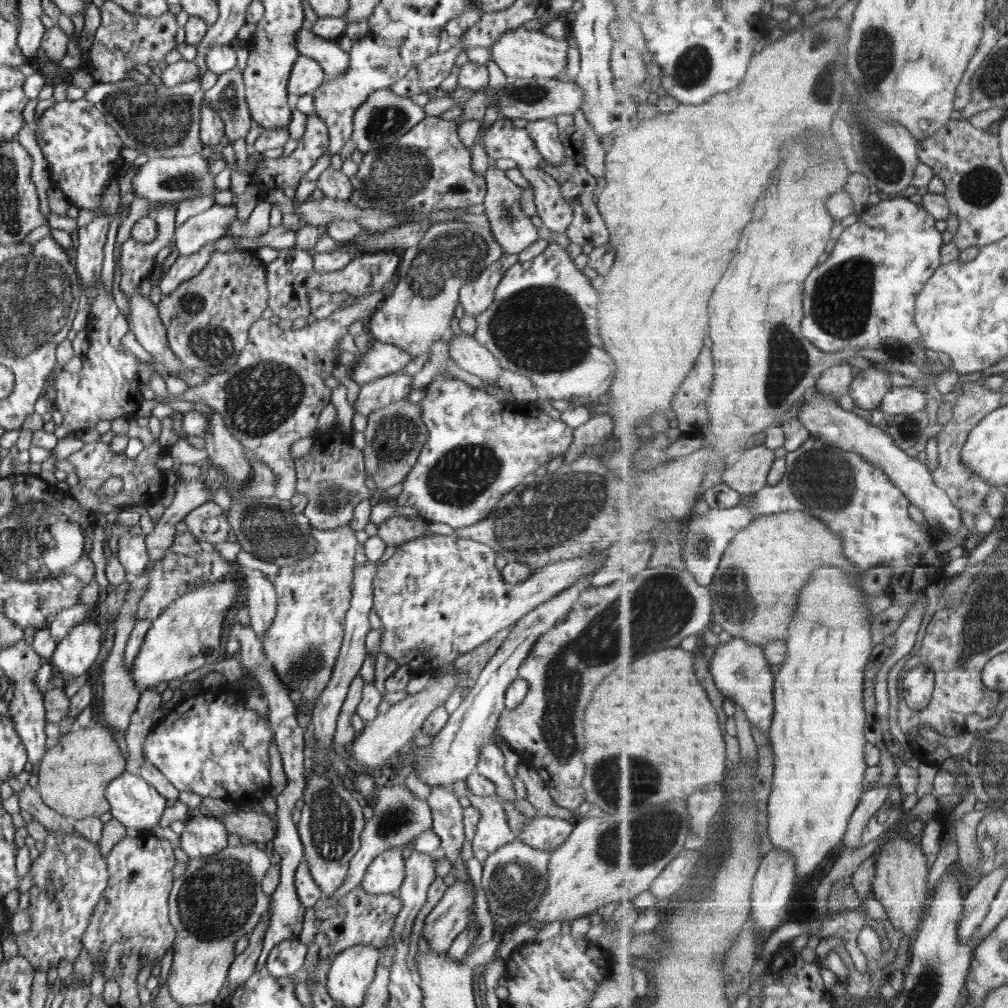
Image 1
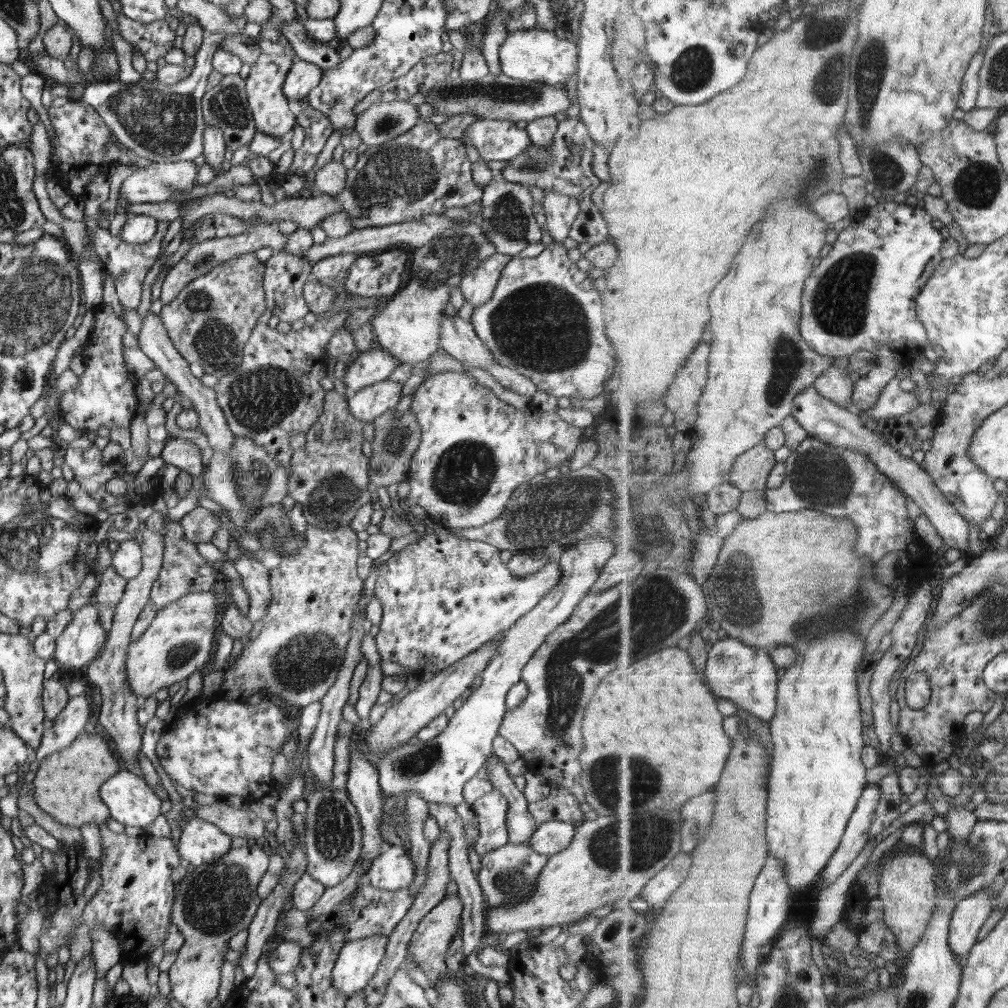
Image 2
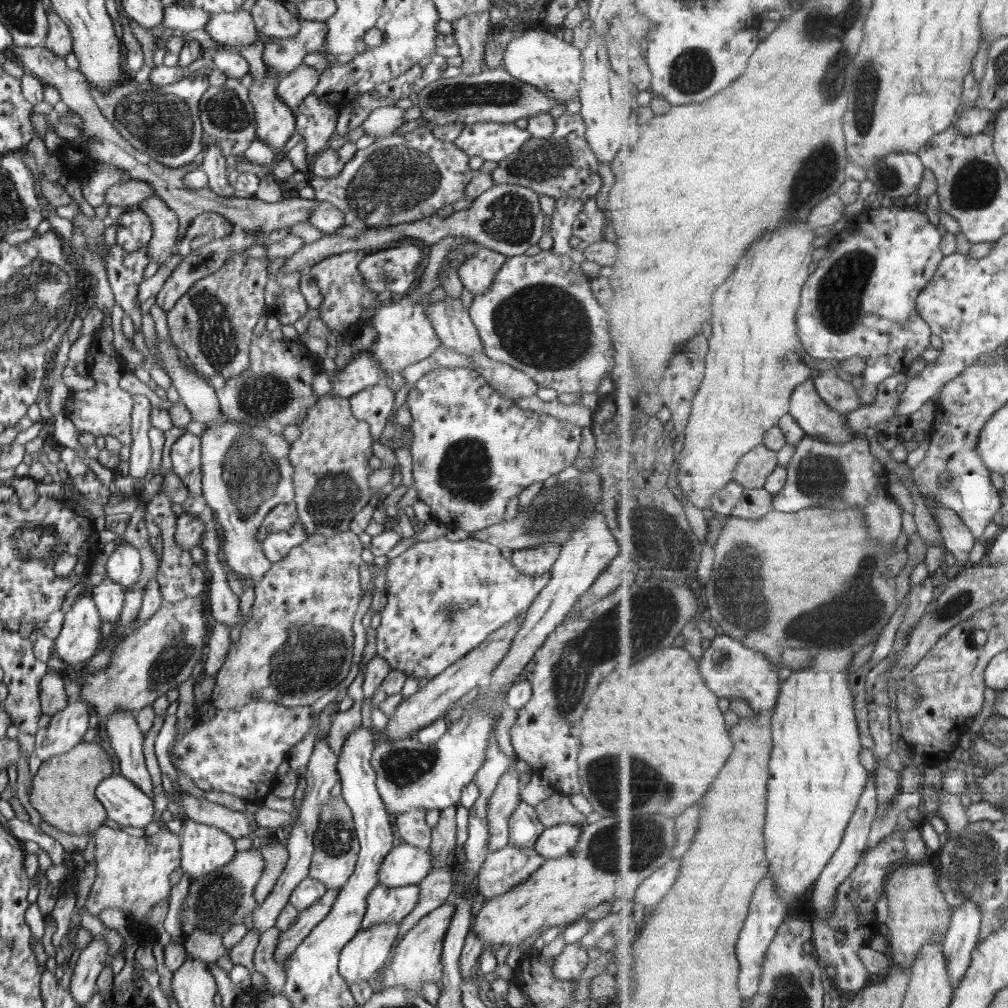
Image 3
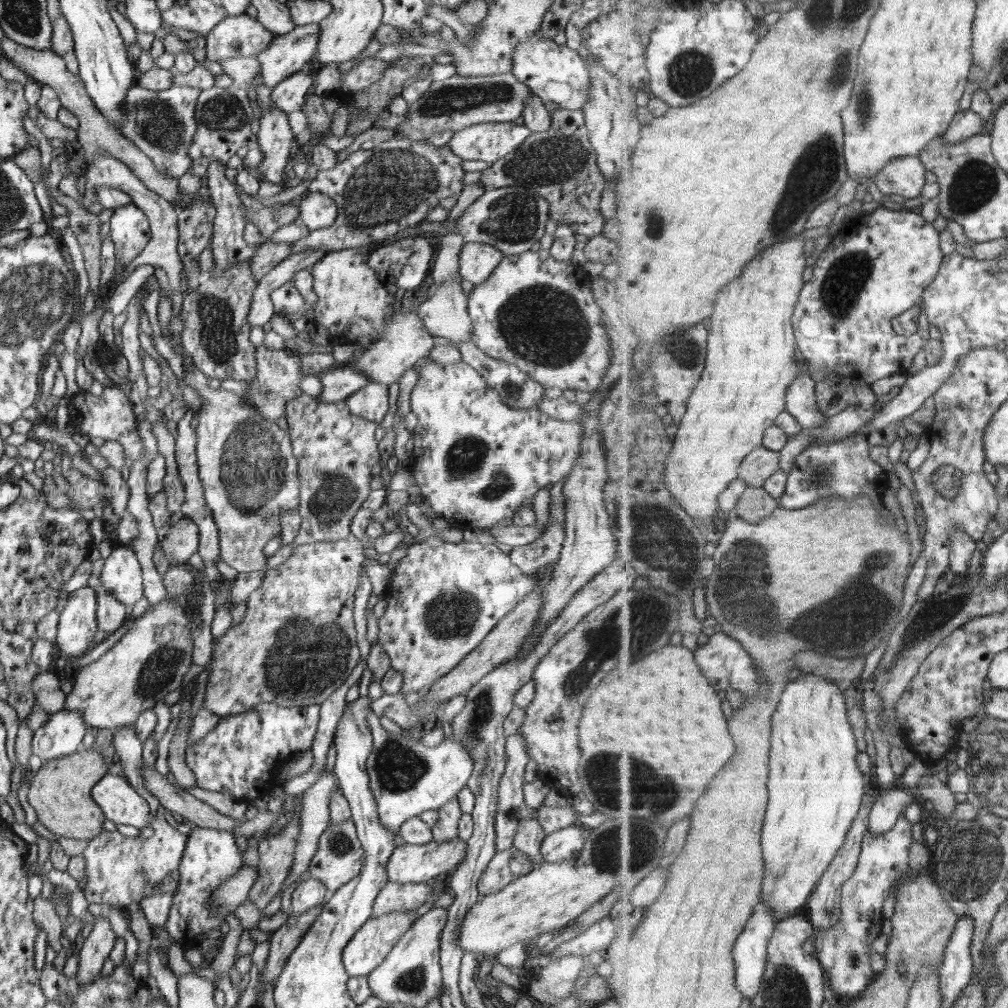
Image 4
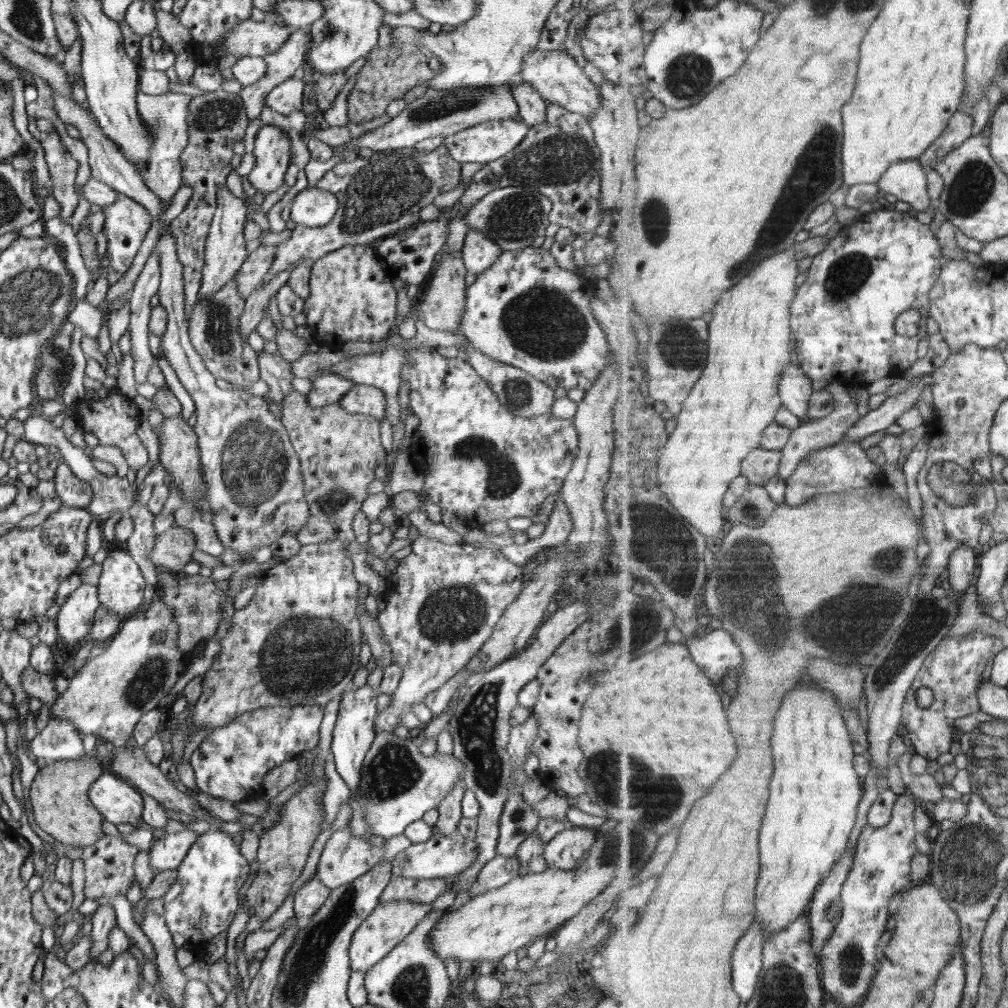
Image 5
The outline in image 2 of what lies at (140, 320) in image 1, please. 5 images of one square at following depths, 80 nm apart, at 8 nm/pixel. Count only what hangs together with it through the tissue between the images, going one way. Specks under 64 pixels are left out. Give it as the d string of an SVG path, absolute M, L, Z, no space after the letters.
M148 312L148 316L142 320L140 336L137 338L140 350L154 363L155 367L160 369L176 386L179 394L187 396L194 404L194 410L198 414L198 424L200 430L208 437L208 446L215 452L227 452L233 446L234 434L228 427L226 418L219 408L215 392L212 387L205 386L200 381L198 371L176 351L172 345L167 331L162 325L161 319Z

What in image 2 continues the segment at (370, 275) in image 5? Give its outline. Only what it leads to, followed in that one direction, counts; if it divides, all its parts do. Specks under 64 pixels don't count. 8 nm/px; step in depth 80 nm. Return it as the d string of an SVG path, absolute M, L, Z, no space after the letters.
M342 253L323 258L311 266L312 279L323 284L332 293L331 306L357 297L344 289L347 270L363 253Z

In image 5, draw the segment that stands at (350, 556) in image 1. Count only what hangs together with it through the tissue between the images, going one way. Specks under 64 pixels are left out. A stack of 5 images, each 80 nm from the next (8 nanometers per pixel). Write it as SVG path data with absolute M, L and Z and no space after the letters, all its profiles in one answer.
M336 539L331 541L320 541L319 543L302 543L300 550L290 560L282 561L277 566L266 570L263 578L257 586L251 600L248 605L240 610L235 610L229 631L219 640L220 652L217 658L214 659L210 665L209 670L205 672L204 680L202 681L202 693L201 697L194 704L192 712L187 717L192 718L190 724L192 729L189 735L197 728L196 726L206 726L210 729L210 733L218 727L228 724L233 721L237 716L244 714L245 712L256 710L260 707L268 706L282 706L282 707L293 707L293 706L312 706L320 705L325 706L327 702L330 702L334 696L338 696L351 684L352 678L359 668L359 657L360 656L360 636L361 636L361 624L357 616L357 600L358 585L359 582L353 574L353 562L350 559L349 552L344 549L346 542L339 542Z

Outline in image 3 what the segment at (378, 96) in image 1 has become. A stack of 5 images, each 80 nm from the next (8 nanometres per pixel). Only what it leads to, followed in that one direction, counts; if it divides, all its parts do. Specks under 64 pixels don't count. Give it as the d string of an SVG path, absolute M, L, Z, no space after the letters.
M397 105L381 106L370 111L366 120L361 122L361 127L366 135L374 139L390 137L398 127L407 122L406 113L406 109Z

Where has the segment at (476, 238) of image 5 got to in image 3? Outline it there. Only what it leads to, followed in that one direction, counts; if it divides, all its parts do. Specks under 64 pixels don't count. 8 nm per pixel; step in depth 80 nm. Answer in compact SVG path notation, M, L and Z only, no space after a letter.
M479 245L479 251L474 256L469 256L468 260L459 266L458 273L464 288L474 297L484 295L506 259L505 254Z

